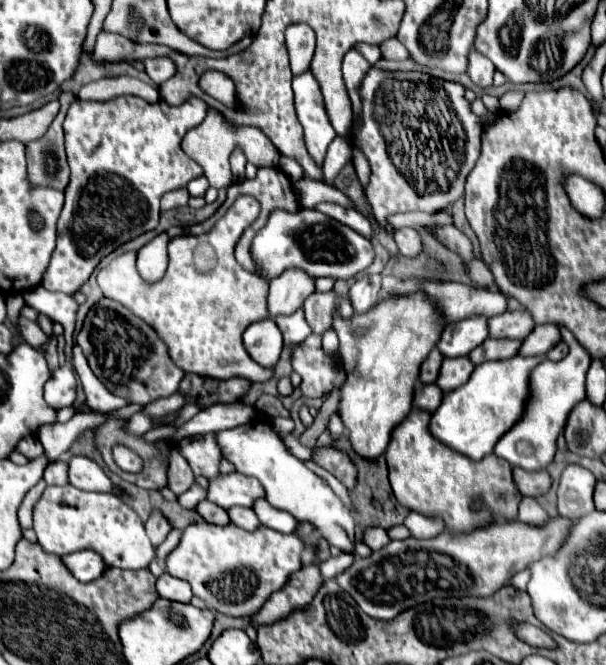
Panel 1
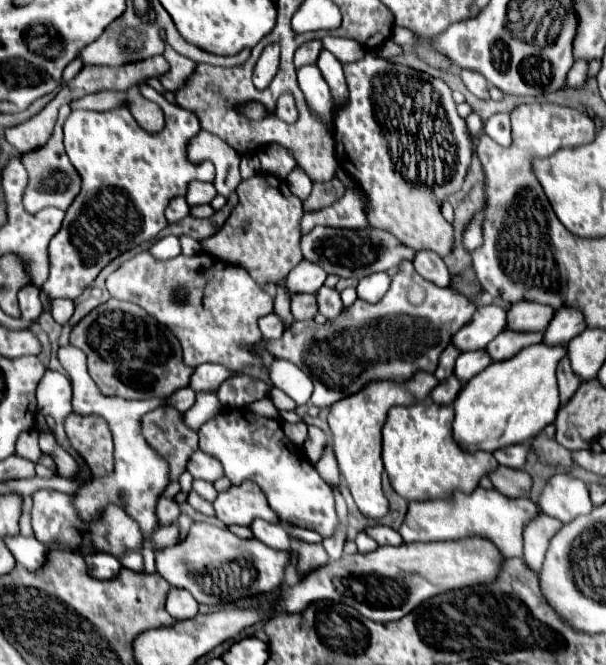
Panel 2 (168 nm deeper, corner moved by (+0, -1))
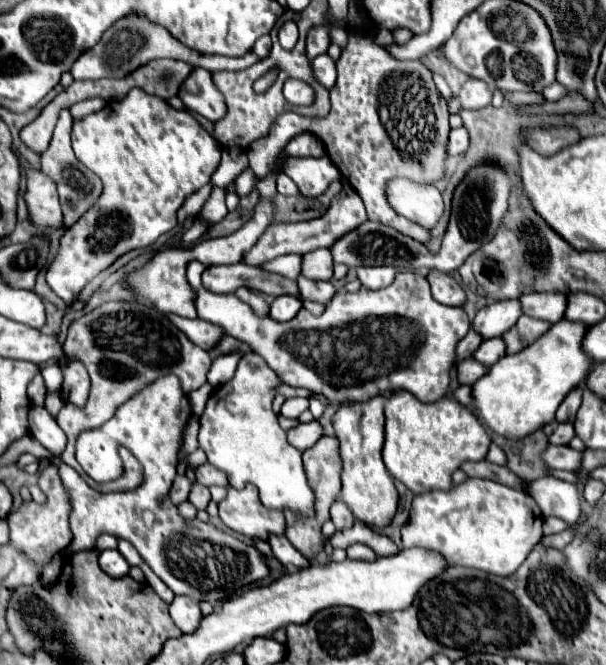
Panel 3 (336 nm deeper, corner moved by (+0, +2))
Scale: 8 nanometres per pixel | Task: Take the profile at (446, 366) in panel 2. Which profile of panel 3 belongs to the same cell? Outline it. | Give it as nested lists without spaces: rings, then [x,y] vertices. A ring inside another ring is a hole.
[[[469,330],[469,334],[457,344],[457,362],[473,356],[473,352],[479,348],[481,342],[483,342],[481,334],[477,334],[475,330]]]

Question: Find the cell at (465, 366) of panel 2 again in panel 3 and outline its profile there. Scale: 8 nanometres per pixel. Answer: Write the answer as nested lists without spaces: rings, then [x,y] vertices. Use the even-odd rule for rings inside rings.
[[[489,338],[489,340],[483,340],[479,350],[473,354],[473,358],[477,358],[477,362],[481,362],[483,366],[493,366],[505,354],[507,354],[505,340],[503,338]]]

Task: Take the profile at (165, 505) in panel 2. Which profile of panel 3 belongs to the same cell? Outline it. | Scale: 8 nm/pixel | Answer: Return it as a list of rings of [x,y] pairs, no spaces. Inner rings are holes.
[[[177,476],[175,482],[173,482],[173,488],[171,488],[171,494],[169,494],[171,502],[177,506],[177,504],[181,504],[183,500],[187,500],[191,488],[193,488],[193,482],[191,482],[187,476]]]

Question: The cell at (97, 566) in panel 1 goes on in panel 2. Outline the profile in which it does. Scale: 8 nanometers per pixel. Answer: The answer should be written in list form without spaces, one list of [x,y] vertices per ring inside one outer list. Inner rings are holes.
[[[109,553],[85,555],[85,563],[89,565],[89,575],[93,579],[101,579],[101,581],[103,579],[113,579],[121,571],[121,563],[117,561],[117,557],[109,555]]]

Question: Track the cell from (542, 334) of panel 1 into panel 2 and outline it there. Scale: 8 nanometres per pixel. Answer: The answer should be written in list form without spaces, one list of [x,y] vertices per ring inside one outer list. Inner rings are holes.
[[[559,309],[543,333],[543,343],[563,347],[581,331],[585,331],[585,327],[585,319],[577,309]]]

